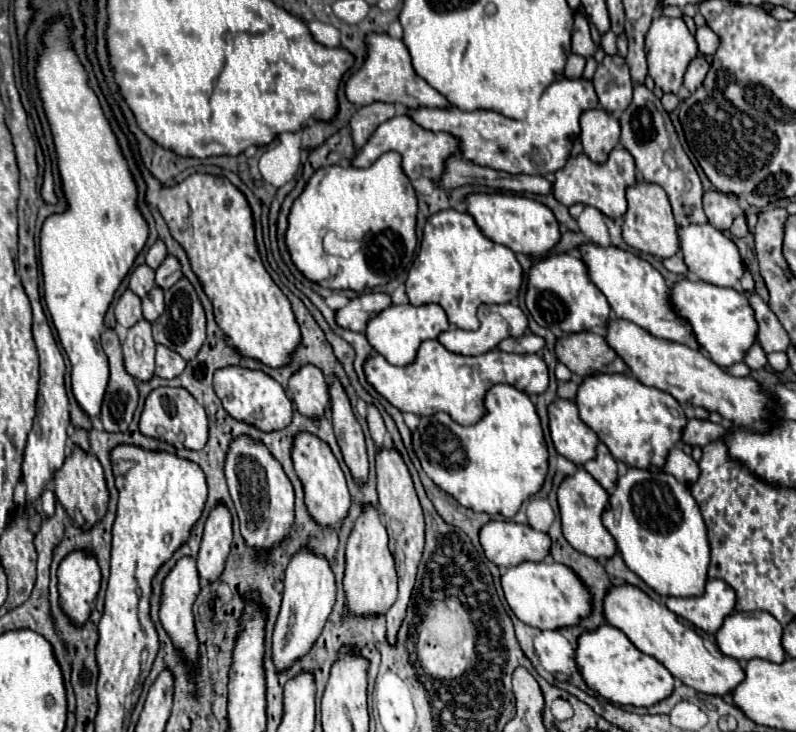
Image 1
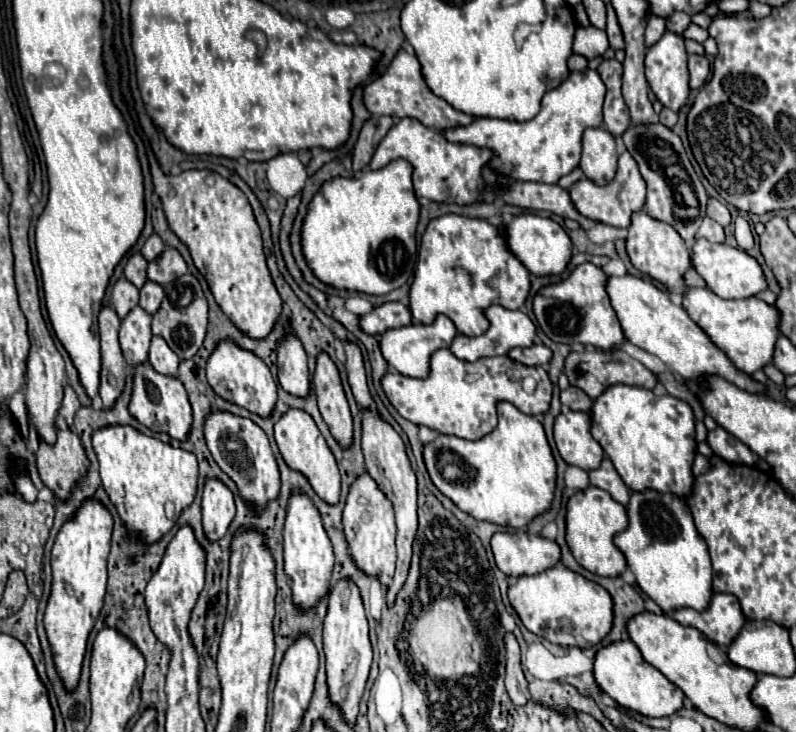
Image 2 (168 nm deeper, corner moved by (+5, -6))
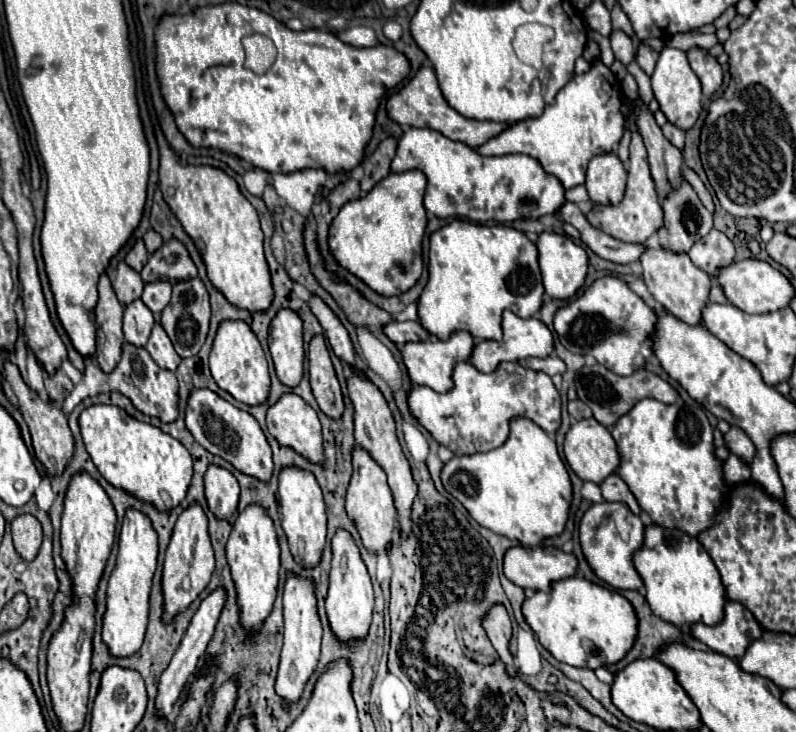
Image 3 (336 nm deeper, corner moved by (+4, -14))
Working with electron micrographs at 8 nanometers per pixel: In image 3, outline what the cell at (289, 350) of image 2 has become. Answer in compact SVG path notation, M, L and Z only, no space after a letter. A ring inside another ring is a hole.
M281 308L269 326L269 350L277 376L283 384L295 386L303 376L303 330L301 318L289 308Z

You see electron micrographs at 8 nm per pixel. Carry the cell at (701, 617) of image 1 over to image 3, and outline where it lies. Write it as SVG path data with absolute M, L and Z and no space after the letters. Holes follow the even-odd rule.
M727 602L725 618L721 624L717 624L717 626L695 624L695 626L691 626L691 632L697 640L701 640L713 652L725 654L735 660L739 660L745 654L747 646L753 640L763 636L761 624L739 602Z

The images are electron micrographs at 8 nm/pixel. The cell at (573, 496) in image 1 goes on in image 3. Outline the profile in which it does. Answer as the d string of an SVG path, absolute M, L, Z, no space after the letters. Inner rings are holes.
M609 502L593 504L585 512L585 516L581 520L581 526L579 526L579 540L581 540L583 554L585 554L587 562L589 562L589 566L593 568L593 572L601 580L605 580L609 586L613 586L615 590L643 590L643 580L641 580L639 572L633 566L633 554L637 550L641 550L641 546L643 546L645 524L641 522L639 516L629 514L629 522L633 524L633 530L631 530L629 542L623 542L619 532L617 532L617 528L615 528L615 522L613 522L609 506L611 506Z

